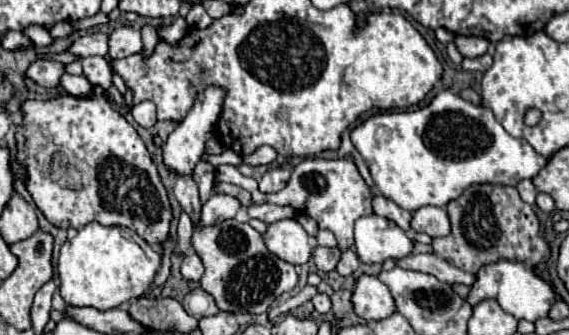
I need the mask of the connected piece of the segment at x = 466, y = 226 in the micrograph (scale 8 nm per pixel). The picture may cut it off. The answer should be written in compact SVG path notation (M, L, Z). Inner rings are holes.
M494 185L468 187L458 199L448 203L448 217L452 223L452 233L448 237L434 239L432 247L434 247L436 255L450 261L452 265L456 265L462 271L476 275L480 271L480 267L498 263L500 259L520 261L520 263L526 263L528 267L534 267L534 265L546 261L550 255L544 237L540 237L540 221L538 221L536 213L528 203L524 203L520 199L516 187L494 187Z

